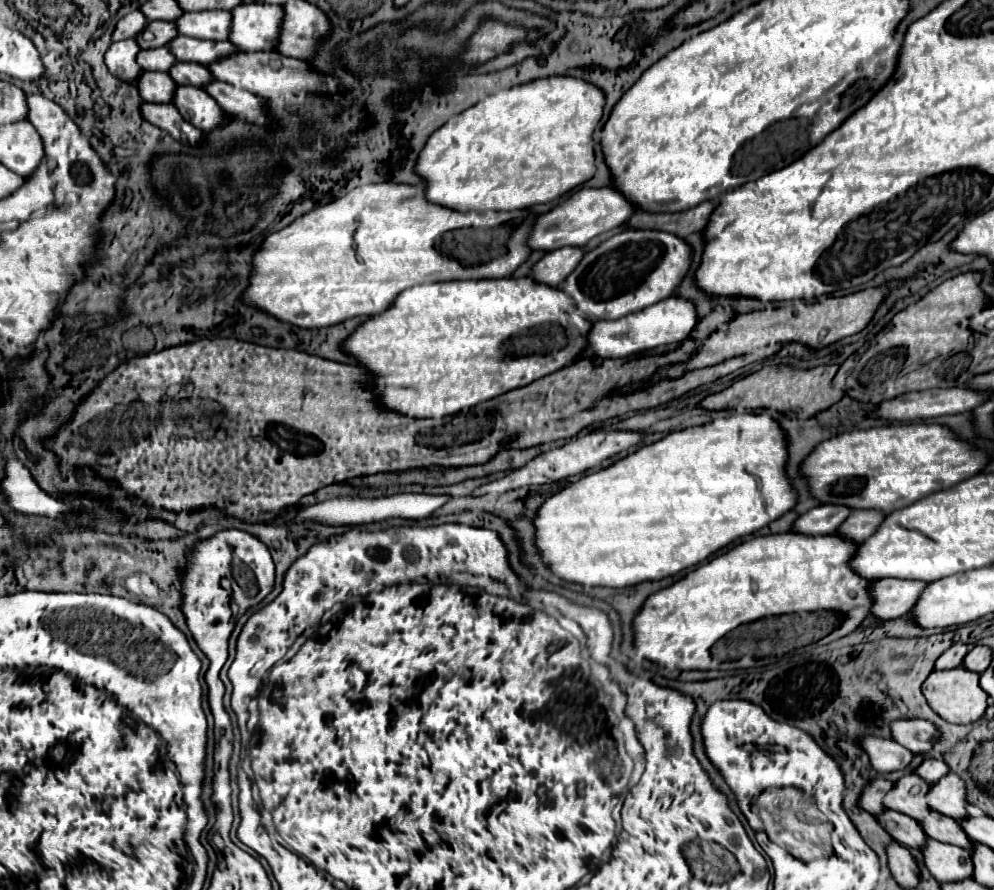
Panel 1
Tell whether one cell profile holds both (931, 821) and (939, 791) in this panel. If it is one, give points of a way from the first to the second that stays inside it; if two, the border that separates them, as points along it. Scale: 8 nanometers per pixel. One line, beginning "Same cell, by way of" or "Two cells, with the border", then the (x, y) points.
Two cells, with the border (929, 809), (935, 810), (940, 814), (944, 814), (944, 816), (949, 816), (950, 818), (959, 821)

